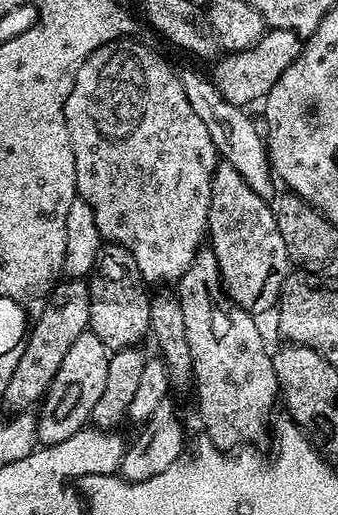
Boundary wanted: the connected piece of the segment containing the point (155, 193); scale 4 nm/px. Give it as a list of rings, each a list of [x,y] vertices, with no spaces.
[[[120,39],[110,41],[101,46],[77,71],[77,79],[73,83],[73,91],[69,91],[69,99],[65,103],[65,123],[69,131],[69,143],[73,151],[75,164],[75,192],[93,211],[97,219],[99,236],[104,242],[117,245],[120,249],[128,249],[141,271],[144,282],[171,281],[178,282],[181,275],[193,263],[196,249],[204,244],[207,232],[207,216],[211,210],[211,180],[215,174],[217,154],[213,147],[213,139],[209,139],[209,131],[205,123],[189,107],[189,99],[185,99],[185,91],[179,82],[179,73],[171,70],[155,53],[150,53],[143,45],[138,45],[135,39]]]

